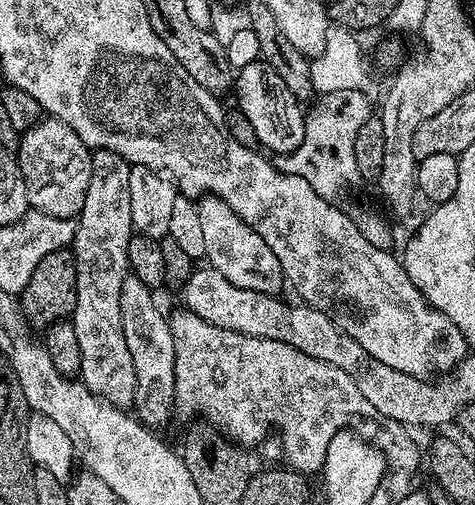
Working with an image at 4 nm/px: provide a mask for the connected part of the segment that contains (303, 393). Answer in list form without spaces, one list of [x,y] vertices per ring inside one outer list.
[[[179,309],[175,315],[169,316],[170,332],[174,338],[174,357],[176,365],[174,373],[176,375],[176,383],[174,385],[174,410],[175,416],[186,419],[185,421],[193,420],[197,417],[199,420],[211,423],[213,427],[218,428],[222,434],[227,435],[234,443],[240,443],[247,449],[254,449],[254,446],[265,437],[270,431],[270,426],[278,427],[278,439],[282,442],[282,455],[286,458],[285,466],[295,471],[303,473],[321,472],[322,463],[326,460],[328,453],[328,445],[332,442],[332,437],[336,437],[338,431],[345,431],[347,428],[353,431],[355,435],[362,436],[366,442],[373,447],[379,447],[382,450],[382,455],[386,459],[387,464],[391,468],[394,467],[398,471],[414,471],[420,467],[420,455],[418,459],[418,447],[414,444],[414,439],[409,430],[403,427],[401,423],[392,421],[388,417],[384,417],[376,409],[372,409],[372,401],[368,401],[368,397],[364,397],[364,393],[360,393],[360,389],[356,389],[356,381],[352,381],[352,377],[348,377],[348,373],[344,373],[344,369],[340,369],[336,365],[328,365],[328,361],[316,361],[316,357],[308,357],[300,349],[296,349],[292,345],[288,345],[284,341],[276,341],[275,339],[261,339],[260,337],[252,337],[244,333],[236,333],[228,329],[220,329],[216,325],[212,325],[208,321],[204,321],[200,317],[196,317],[194,311]]]

